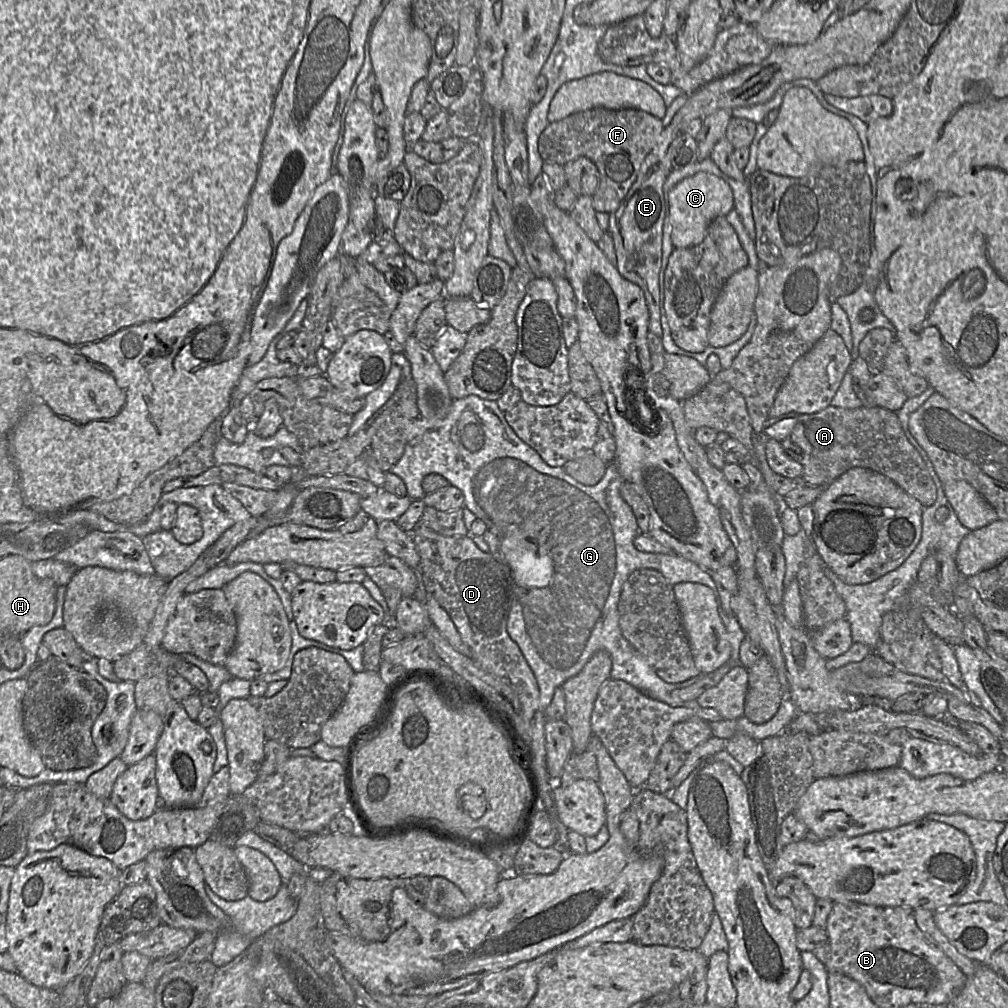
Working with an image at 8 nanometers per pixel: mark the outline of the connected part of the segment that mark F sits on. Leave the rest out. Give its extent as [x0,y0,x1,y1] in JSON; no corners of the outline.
[538,108,664,213]

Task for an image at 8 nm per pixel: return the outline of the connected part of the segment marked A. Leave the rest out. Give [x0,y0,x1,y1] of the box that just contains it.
[783,405,936,507]

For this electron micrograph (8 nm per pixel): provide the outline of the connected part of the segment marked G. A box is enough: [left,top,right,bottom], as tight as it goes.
[389,395,723,710]

